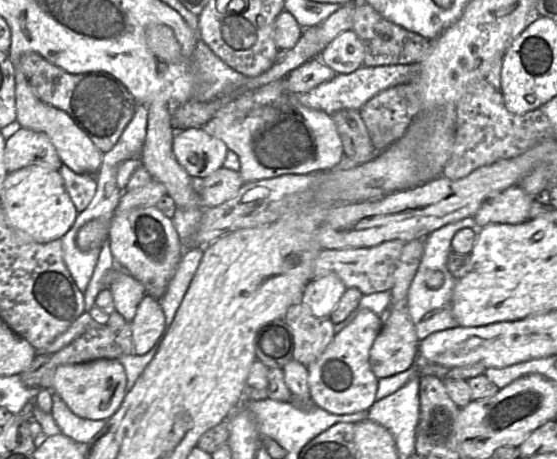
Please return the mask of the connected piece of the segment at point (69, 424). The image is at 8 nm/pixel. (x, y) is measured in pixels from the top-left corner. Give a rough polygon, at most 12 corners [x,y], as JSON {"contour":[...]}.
{"contour":[[52,391],[52,416],[61,433],[89,443],[106,420],[74,414]]}

